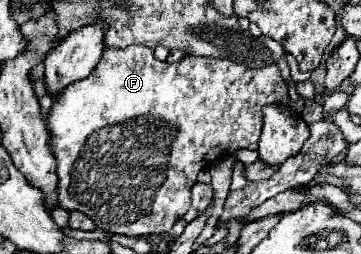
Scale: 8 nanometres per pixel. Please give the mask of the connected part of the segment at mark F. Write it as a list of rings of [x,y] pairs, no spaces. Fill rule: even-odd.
[[[132,46],[132,48],[108,48],[104,50],[98,66],[94,68],[94,72],[76,82],[70,84],[64,94],[60,94],[54,104],[52,110],[48,114],[48,128],[52,132],[52,148],[54,148],[54,156],[58,160],[58,200],[60,206],[64,210],[78,210],[86,216],[90,216],[94,220],[94,224],[106,232],[112,234],[124,234],[124,236],[132,236],[132,238],[140,238],[140,236],[154,236],[154,234],[168,234],[174,226],[174,222],[178,218],[182,218],[188,208],[190,208],[190,190],[196,184],[196,174],[210,166],[216,158],[234,154],[240,148],[248,148],[248,150],[256,150],[258,148],[258,136],[260,136],[260,128],[262,128],[262,108],[268,104],[278,104],[280,108],[288,108],[290,112],[294,112],[296,116],[302,116],[306,102],[298,100],[292,102],[288,98],[288,90],[286,84],[280,76],[280,70],[276,64],[268,64],[262,68],[248,68],[244,64],[236,64],[232,60],[220,60],[220,58],[198,58],[198,56],[184,56],[180,62],[170,64],[170,62],[160,62],[154,56],[154,48],[148,46]]]

